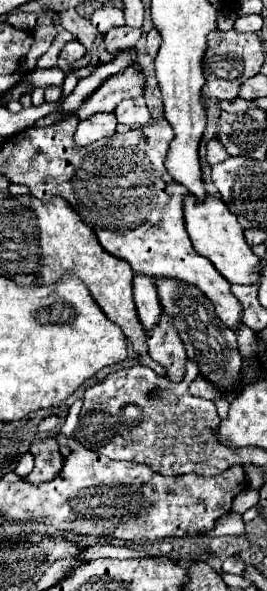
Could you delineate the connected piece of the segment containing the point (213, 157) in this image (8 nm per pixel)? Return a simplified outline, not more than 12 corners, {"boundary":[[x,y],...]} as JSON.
{"boundary":[[217,139],[207,145],[209,165],[225,161],[227,155]]}

